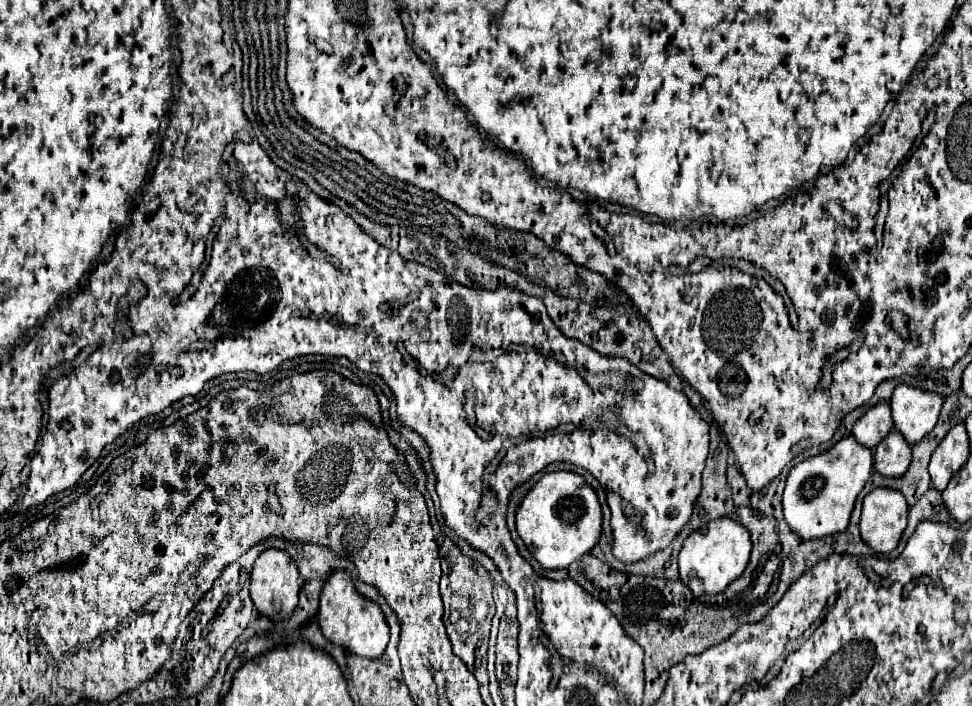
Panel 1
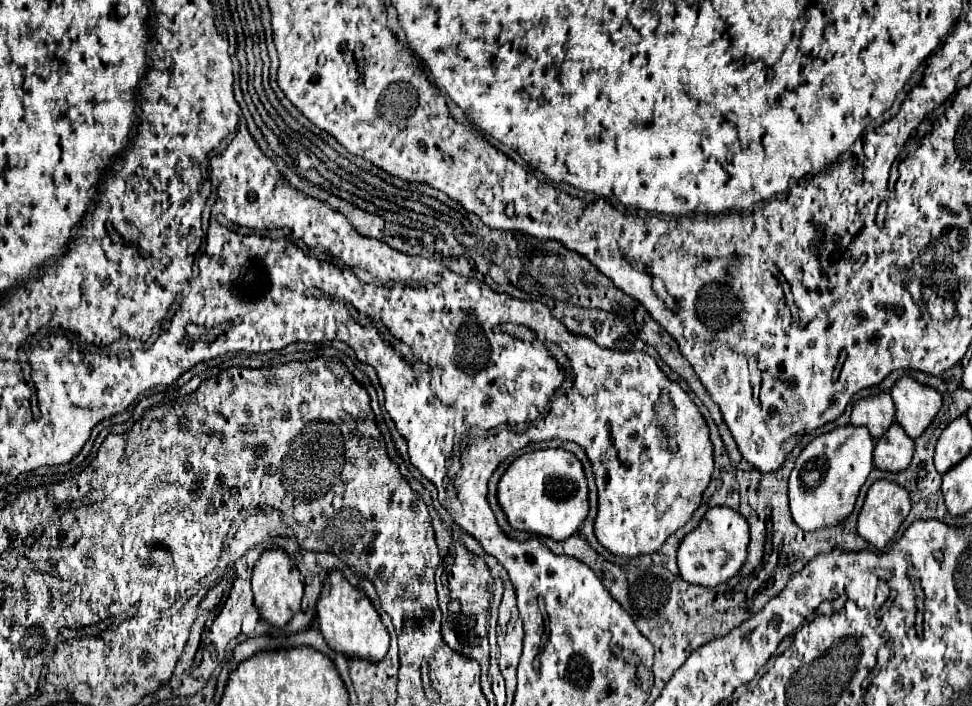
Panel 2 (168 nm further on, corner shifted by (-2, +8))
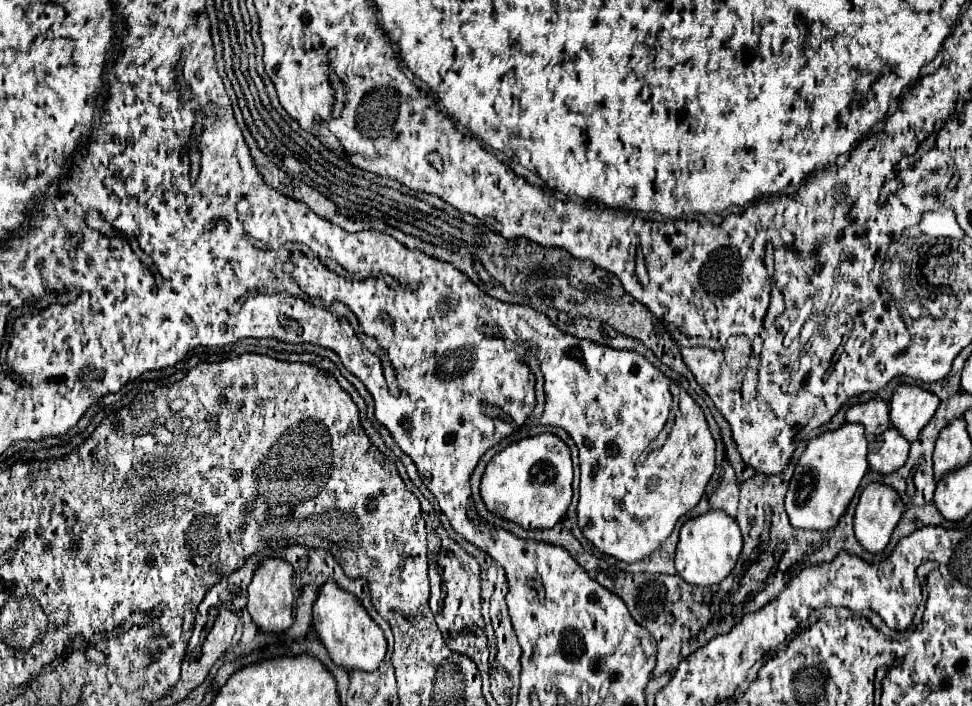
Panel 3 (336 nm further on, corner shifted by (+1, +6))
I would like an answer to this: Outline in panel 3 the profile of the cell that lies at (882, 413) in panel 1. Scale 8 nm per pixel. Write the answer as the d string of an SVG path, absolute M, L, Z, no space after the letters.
M869 400L865 404L855 404L847 410L847 422L859 422L865 426L869 436L877 436L891 426L889 406L883 400Z

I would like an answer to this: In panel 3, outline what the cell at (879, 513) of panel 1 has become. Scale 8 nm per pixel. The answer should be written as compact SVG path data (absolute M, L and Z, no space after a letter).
M879 482L867 484L855 510L855 538L865 550L881 554L903 512L905 504L893 488Z

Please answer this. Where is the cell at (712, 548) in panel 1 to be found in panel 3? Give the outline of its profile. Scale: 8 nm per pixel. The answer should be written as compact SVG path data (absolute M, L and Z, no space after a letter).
M707 512L697 518L689 518L679 532L675 568L677 574L695 586L713 586L719 584L733 568L741 554L743 540L739 524L725 512Z

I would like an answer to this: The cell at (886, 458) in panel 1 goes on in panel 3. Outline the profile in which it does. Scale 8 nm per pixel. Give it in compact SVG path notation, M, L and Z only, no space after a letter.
M897 428L885 430L869 442L869 466L879 474L897 472L909 456L909 442L897 432Z

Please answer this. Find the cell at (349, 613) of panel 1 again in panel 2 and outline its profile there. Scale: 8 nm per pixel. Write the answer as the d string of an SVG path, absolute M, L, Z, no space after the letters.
M338 570L330 572L324 582L324 588L318 600L318 626L328 646L350 658L358 656L358 658L368 658L376 662L376 660L382 660L390 648L388 630L382 624L382 618L372 606L370 598L358 588L354 588Z

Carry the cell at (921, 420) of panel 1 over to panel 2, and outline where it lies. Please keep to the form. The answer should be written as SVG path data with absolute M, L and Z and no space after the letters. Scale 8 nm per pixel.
M908 376L900 378L892 386L890 394L896 404L896 422L910 438L918 438L942 406L942 396L936 390Z

